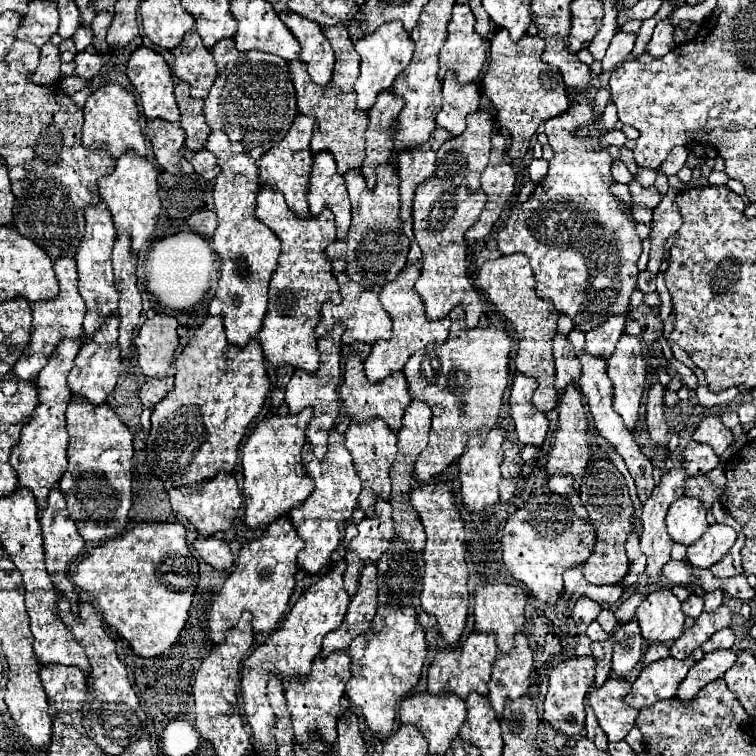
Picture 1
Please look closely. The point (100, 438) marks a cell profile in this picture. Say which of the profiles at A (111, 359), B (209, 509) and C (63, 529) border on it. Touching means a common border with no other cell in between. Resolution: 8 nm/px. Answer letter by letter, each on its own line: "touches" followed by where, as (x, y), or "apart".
A: touches (87, 400)
B: apart
C: touches (70, 515)

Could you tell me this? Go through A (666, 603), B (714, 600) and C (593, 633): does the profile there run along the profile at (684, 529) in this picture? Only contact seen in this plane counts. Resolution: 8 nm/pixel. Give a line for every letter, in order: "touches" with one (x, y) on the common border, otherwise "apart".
A: apart
B: apart
C: apart

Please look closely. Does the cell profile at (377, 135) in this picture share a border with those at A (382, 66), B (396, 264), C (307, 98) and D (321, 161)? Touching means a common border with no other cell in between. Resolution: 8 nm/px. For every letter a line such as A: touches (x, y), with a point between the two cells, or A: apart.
A: touches (376, 97)
B: touches (375, 175)
C: touches (365, 140)
D: apart

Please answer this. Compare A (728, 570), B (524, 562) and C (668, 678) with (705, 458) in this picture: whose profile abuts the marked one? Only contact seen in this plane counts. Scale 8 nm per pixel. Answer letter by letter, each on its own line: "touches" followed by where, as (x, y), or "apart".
A: apart
B: apart
C: apart

